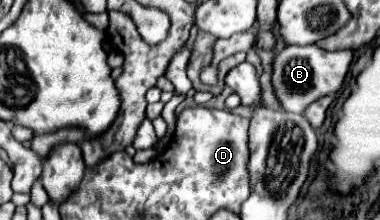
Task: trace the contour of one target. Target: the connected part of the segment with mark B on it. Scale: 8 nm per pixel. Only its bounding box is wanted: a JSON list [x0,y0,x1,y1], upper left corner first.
[272,44,354,114]

